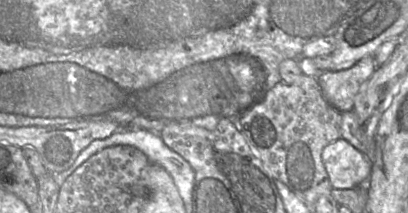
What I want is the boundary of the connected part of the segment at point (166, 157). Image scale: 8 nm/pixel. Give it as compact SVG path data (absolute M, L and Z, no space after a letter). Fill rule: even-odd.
M126 129L120 133L92 141L76 157L71 167L74 170L97 152L112 146L131 146L142 151L149 162L162 167L172 178L175 185L187 180L188 185L196 190L194 171L190 164L178 153L170 149L160 135L145 129Z

